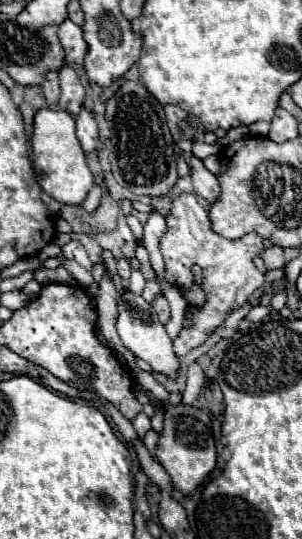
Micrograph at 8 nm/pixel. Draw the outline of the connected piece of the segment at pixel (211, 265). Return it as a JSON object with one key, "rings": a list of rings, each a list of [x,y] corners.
{"rings":[[[183,192],[175,196],[173,208],[167,216],[167,232],[161,236],[161,242],[159,242],[159,250],[163,254],[165,268],[167,268],[165,278],[179,288],[187,288],[193,282],[189,268],[197,264],[203,270],[203,276],[205,276],[203,290],[207,294],[207,302],[199,306],[199,312],[193,316],[195,324],[191,328],[183,328],[177,340],[173,342],[173,350],[177,356],[183,356],[191,348],[203,344],[225,322],[231,310],[243,306],[247,298],[265,284],[265,274],[259,272],[253,264],[253,258],[263,252],[261,240],[263,238],[257,236],[255,232],[249,232],[237,240],[227,240],[215,234],[209,228],[207,211],[199,204],[195,195]]]}

